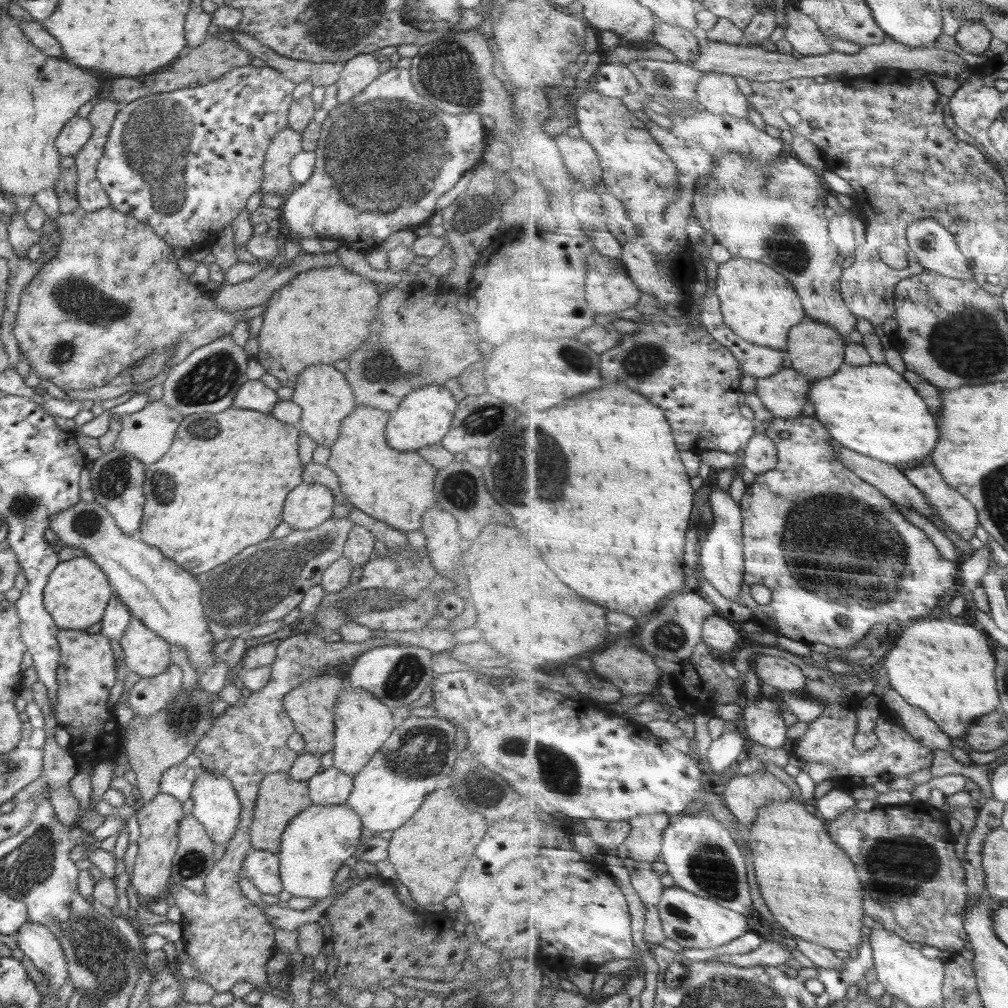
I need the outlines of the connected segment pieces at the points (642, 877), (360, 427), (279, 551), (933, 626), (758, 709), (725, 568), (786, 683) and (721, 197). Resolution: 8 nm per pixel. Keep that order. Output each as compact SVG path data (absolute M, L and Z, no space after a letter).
M635 862L635 871L632 873L632 883L646 906L658 906L667 889L662 884L662 877L654 871L651 862Z
M356 405L354 410L342 420L340 434L329 448L331 453L326 465L336 473L341 491L356 509L405 534L413 530L421 530L424 511L438 506L434 492L434 477L438 469L426 462L417 451L393 449L387 443L385 435L388 420L390 416L386 411L371 406Z
M330 517L320 526L310 530L295 530L285 537L270 537L256 546L248 546L230 562L208 571L208 578L202 583L203 598L208 611L208 627L214 634L216 643L245 636L252 628L264 622L283 619L303 601L305 592L316 586L323 572L340 557L353 522L347 517Z
M952 618L948 620L915 620L914 624L906 630L906 634L902 636L902 640L898 642L898 646L892 650L892 652L887 652L884 659L881 660L880 664L884 665L887 669L887 680L890 682L891 687L898 690L902 697L914 706L924 709L926 714L935 720L940 728L949 734L951 737L956 737L959 739L964 739L971 729L971 726L975 724L976 721L980 720L983 716L990 714L998 710L1000 703L1002 703L1002 696L998 691L998 679L996 679L996 669L998 668L998 654L995 653L994 644L988 636L987 632L983 630L978 624L973 620L965 624L958 624L954 622Z
M762 694L760 700L745 702L743 707L750 739L770 748L782 748L786 744L788 726L776 701Z
M718 486L713 488L709 502L713 508L715 522L714 530L711 530L704 541L702 550L702 564L706 578L714 584L714 587L729 600L739 603L742 601L742 584L746 574L747 562L745 558L745 521L741 504L731 495L731 491Z
M759 656L756 668L761 683L770 685L781 692L795 692L806 688L808 678L800 666L778 656Z
M789 148L783 152L780 160L768 168L760 168L758 164L760 162L738 152L730 152L730 156L719 160L716 170L698 181L700 192L694 196L696 220L702 228L710 230L716 242L728 248L733 257L759 260L792 278L792 285L803 298L808 317L836 327L845 336L847 344L852 343L848 336L857 330L858 317L848 306L845 296L842 296L840 282L844 276L844 266L838 262L841 250L831 237L831 219L826 216L830 191L826 181L816 174L815 168L804 164Z

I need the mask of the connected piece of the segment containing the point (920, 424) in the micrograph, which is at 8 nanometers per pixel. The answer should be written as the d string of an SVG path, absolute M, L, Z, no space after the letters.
M873 362L868 366L846 363L831 377L811 380L809 401L836 441L898 468L911 469L932 463L932 452L940 442L938 422L918 392L887 363Z

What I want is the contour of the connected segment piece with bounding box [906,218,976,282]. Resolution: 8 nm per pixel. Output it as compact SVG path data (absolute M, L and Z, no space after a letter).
M917 220L908 229L908 245L925 269L958 280L976 280L976 273L958 239L939 220Z

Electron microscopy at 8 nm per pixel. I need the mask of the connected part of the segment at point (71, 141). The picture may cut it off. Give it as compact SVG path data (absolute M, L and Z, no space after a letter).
M78 114L69 120L56 139L56 149L61 157L74 157L86 145L93 131L92 123Z

